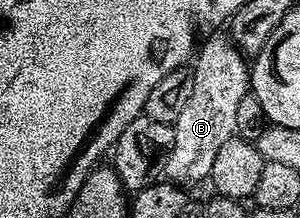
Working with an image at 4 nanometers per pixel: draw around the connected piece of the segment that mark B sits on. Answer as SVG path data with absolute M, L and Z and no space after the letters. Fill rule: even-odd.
M228 36L209 37L202 45L200 42L191 68L191 99L187 99L183 112L172 126L175 131L175 147L167 159L164 172L172 184L182 187L190 187L196 181L204 182L208 178L219 147L223 147L223 143L227 143L227 139L236 134L235 114L240 101L251 93L250 62Z

